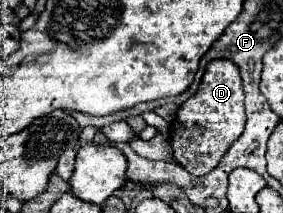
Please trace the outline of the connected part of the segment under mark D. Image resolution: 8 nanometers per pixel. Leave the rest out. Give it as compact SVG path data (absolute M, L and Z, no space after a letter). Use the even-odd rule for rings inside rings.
M212 60L206 66L198 92L178 108L176 120L178 122L174 122L170 130L170 144L176 162L196 176L212 172L246 124L242 78L236 64L232 60Z

